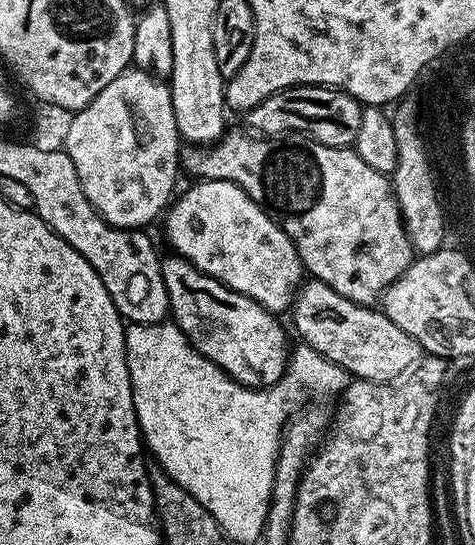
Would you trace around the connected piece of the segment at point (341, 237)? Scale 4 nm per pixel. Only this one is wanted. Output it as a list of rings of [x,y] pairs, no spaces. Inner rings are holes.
[[[227,129],[217,142],[207,147],[195,146],[193,144],[183,145],[180,150],[181,169],[185,173],[187,170],[188,173],[195,174],[193,177],[198,180],[205,180],[207,178],[212,180],[228,180],[232,184],[239,186],[248,196],[252,196],[252,200],[256,200],[256,204],[260,204],[260,208],[264,208],[267,214],[273,218],[274,223],[288,235],[302,261],[305,273],[311,279],[328,284],[328,288],[340,292],[340,296],[344,296],[353,302],[359,304],[377,303],[386,289],[410,267],[411,262],[416,257],[415,249],[410,245],[410,237],[406,235],[406,226],[402,222],[402,213],[394,195],[391,179],[387,175],[376,172],[376,168],[368,168],[368,164],[364,164],[364,160],[360,160],[360,156],[352,148],[320,144],[314,138],[307,138],[306,135],[297,132],[286,132],[281,136],[255,136],[245,129],[242,130]]]

